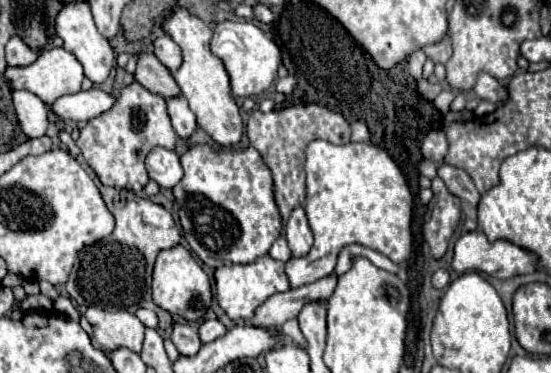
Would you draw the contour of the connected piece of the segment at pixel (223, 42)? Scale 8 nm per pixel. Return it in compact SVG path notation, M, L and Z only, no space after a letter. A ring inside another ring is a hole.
M222 21L214 29L214 37L210 41L212 53L222 59L228 75L234 97L250 97L266 91L276 79L280 67L280 49L272 39L266 37L252 21Z

